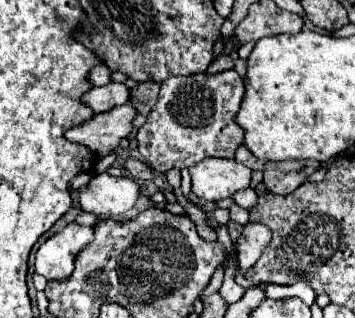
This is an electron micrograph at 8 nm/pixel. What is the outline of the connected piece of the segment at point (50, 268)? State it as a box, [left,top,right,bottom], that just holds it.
[36,223,94,281]

